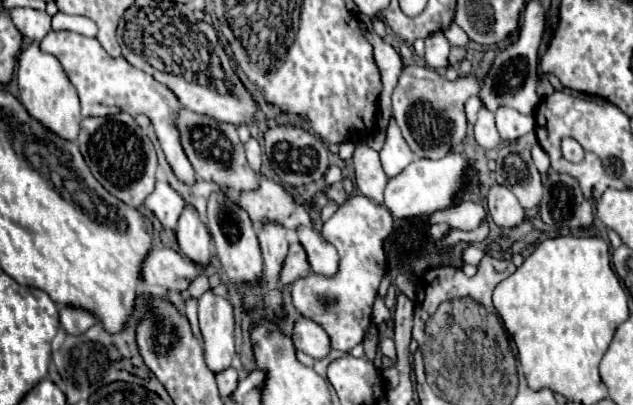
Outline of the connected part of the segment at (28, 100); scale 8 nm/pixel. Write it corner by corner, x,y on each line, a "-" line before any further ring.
38,43
26,47
18,57
18,87
20,87
20,101
28,109
30,117
36,117
46,129
52,129
58,137
66,141
76,141
80,131
80,101
76,89
68,81
62,65
56,57
42,53

